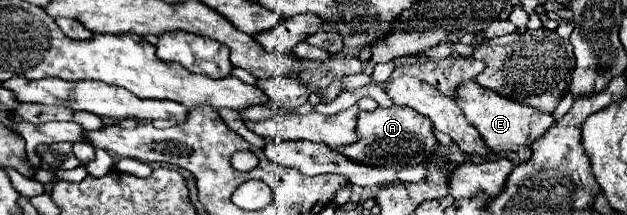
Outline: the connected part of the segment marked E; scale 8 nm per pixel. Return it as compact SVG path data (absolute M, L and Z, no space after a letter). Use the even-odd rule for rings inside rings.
M474 80L462 82L462 86L458 86L458 90L454 92L454 102L460 110L464 110L466 120L480 132L486 146L496 156L510 158L510 162L514 164L528 162L532 154L530 144L538 140L542 134L546 134L546 130L554 124L552 114L528 108L528 106L520 106L518 102L512 102L488 88L478 86Z

